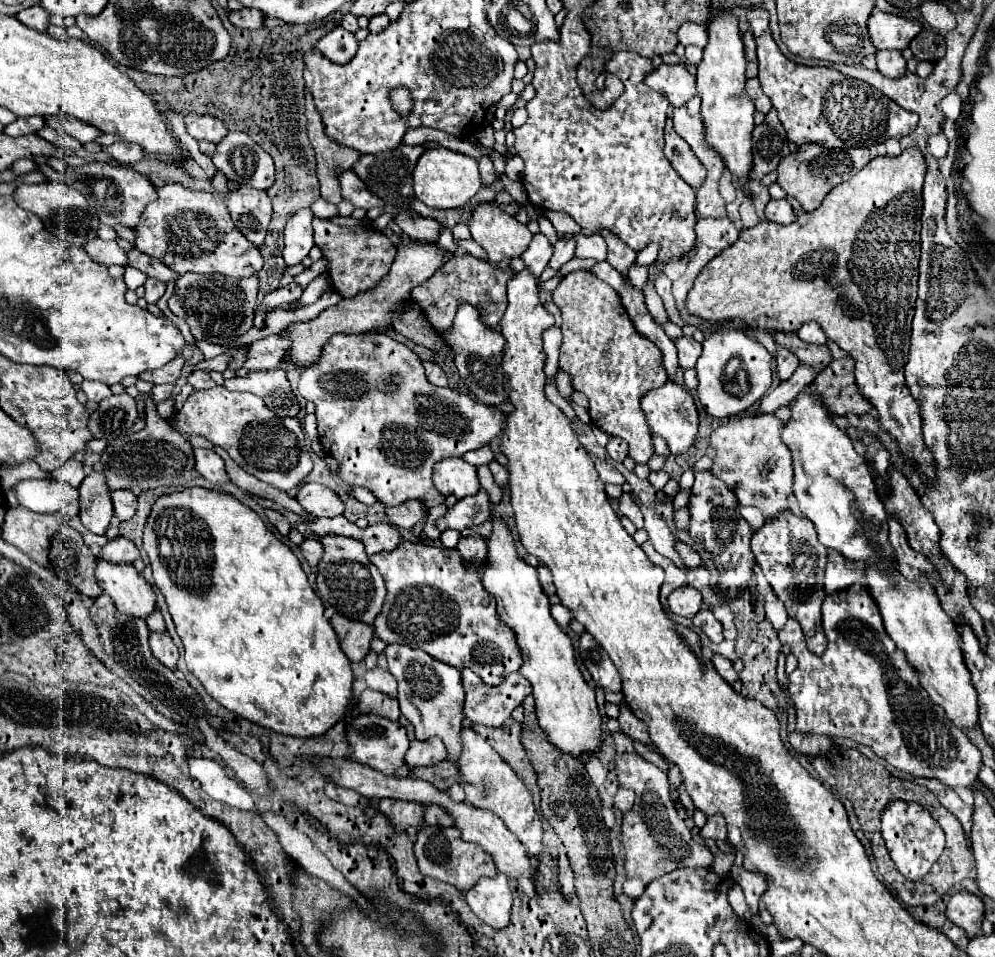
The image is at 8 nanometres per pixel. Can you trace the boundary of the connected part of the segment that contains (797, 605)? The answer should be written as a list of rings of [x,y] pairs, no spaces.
[[[783,512],[783,516],[777,516],[775,520],[771,520],[771,524],[765,524],[753,534],[751,552],[761,564],[761,570],[775,596],[785,604],[789,618],[799,620],[811,652],[821,656],[827,648],[827,638],[821,628],[821,602],[825,598],[823,572],[827,562],[827,548],[819,544],[811,520],[799,518],[793,512]]]

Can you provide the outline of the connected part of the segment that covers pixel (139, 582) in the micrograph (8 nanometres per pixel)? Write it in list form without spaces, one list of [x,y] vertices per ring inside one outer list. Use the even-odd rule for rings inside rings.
[[[97,558],[95,576],[103,592],[115,600],[119,612],[147,618],[151,608],[155,608],[155,592],[133,564],[113,564]]]

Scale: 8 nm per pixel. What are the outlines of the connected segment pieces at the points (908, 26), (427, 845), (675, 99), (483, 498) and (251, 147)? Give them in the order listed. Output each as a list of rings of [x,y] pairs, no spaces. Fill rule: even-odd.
[[[879,10],[871,12],[867,20],[867,30],[877,50],[905,50],[921,28],[923,26],[915,20],[905,20]]]
[[[429,826],[427,830],[419,832],[415,842],[415,858],[419,862],[419,870],[427,876],[433,876],[441,882],[453,884],[457,890],[467,892],[471,890],[483,876],[495,876],[497,868],[491,858],[481,846],[473,842],[465,842],[459,836],[457,828],[443,828],[443,826]]]
[[[661,64],[659,68],[653,68],[643,82],[661,92],[675,108],[687,104],[697,94],[695,74],[691,74],[683,64]]]
[[[481,488],[477,494],[461,498],[457,500],[453,508],[447,508],[447,514],[437,520],[437,528],[439,530],[447,530],[447,528],[463,530],[463,528],[483,524],[485,520],[489,520],[489,516],[491,516],[489,494],[485,488]]]
[[[227,132],[217,144],[213,164],[241,186],[267,190],[275,182],[271,156],[245,132]]]

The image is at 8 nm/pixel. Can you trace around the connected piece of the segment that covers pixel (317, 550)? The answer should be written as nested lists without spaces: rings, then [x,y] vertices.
[[[307,538],[307,540],[303,540],[303,544],[301,544],[299,548],[301,548],[305,560],[309,562],[309,566],[317,566],[317,562],[319,562],[319,558],[321,558],[323,546],[321,546],[315,538]]]

